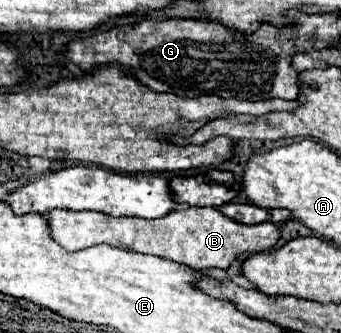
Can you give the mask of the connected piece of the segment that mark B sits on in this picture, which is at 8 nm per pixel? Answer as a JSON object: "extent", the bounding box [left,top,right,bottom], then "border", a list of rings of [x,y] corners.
{"extent":[47,208,281,270],"border":[[[177,208],[163,218],[145,220],[145,218],[111,218],[97,212],[67,212],[55,210],[47,214],[51,236],[57,244],[63,244],[65,250],[77,252],[97,244],[109,244],[115,248],[125,248],[141,254],[155,254],[167,260],[187,264],[195,270],[221,268],[227,270],[239,254],[257,254],[271,250],[281,238],[281,230],[273,222],[263,222],[255,226],[239,224],[227,218],[215,208]]]}

